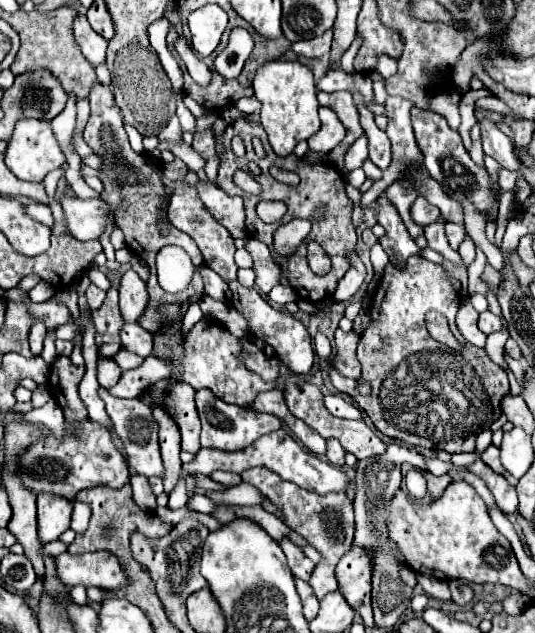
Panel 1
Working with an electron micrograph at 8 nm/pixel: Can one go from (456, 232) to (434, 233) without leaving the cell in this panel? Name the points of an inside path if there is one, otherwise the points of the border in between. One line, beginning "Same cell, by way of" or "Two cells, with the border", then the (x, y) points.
Two cells, with the border (447, 222), (447, 225), (445, 226), (445, 232), (450, 247), (454, 251), (458, 252)

